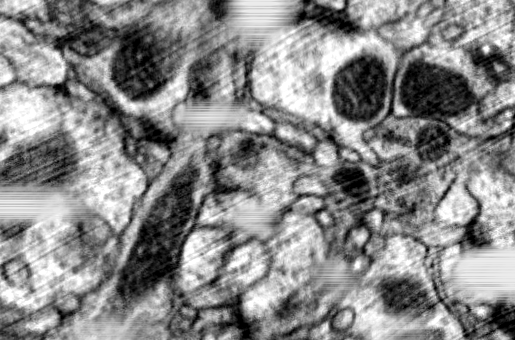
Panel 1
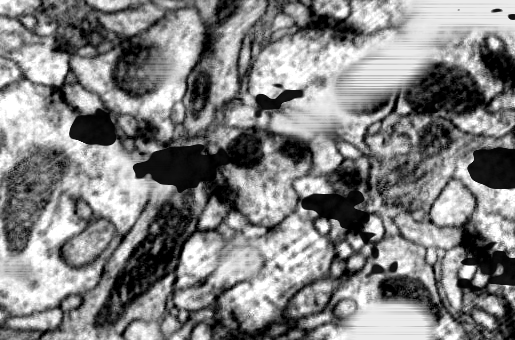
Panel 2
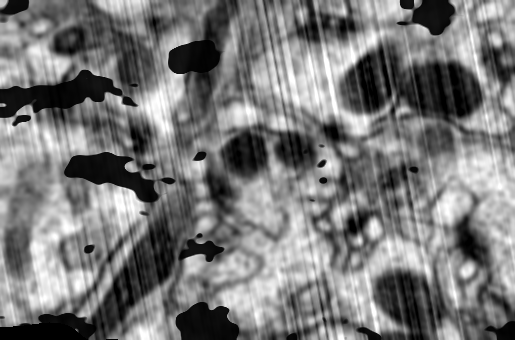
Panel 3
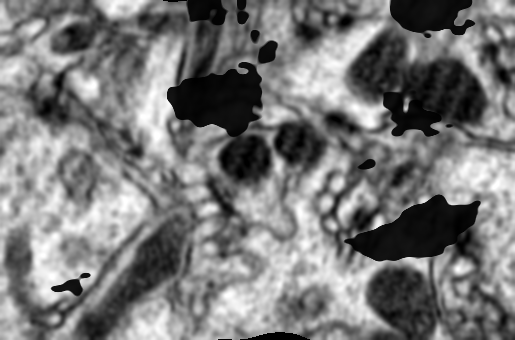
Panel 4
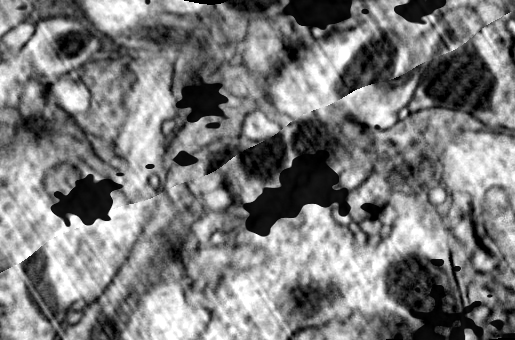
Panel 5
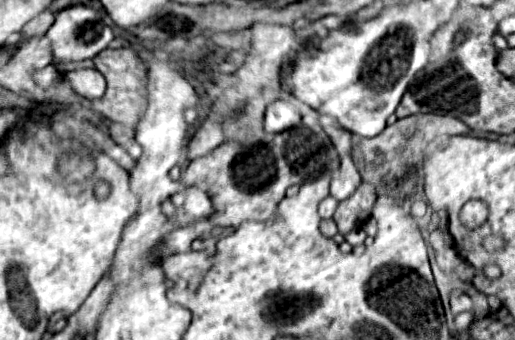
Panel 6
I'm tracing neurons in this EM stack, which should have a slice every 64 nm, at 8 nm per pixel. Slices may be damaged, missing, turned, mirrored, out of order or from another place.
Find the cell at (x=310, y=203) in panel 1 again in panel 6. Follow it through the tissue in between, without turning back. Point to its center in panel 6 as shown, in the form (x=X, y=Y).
(x=329, y=206)

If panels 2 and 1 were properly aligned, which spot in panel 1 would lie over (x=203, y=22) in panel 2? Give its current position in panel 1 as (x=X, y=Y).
(x=199, y=17)

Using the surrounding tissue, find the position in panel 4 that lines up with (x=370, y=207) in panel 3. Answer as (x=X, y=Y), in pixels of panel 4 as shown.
(x=376, y=204)

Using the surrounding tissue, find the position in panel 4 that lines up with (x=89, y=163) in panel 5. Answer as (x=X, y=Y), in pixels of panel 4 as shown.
(x=103, y=154)

